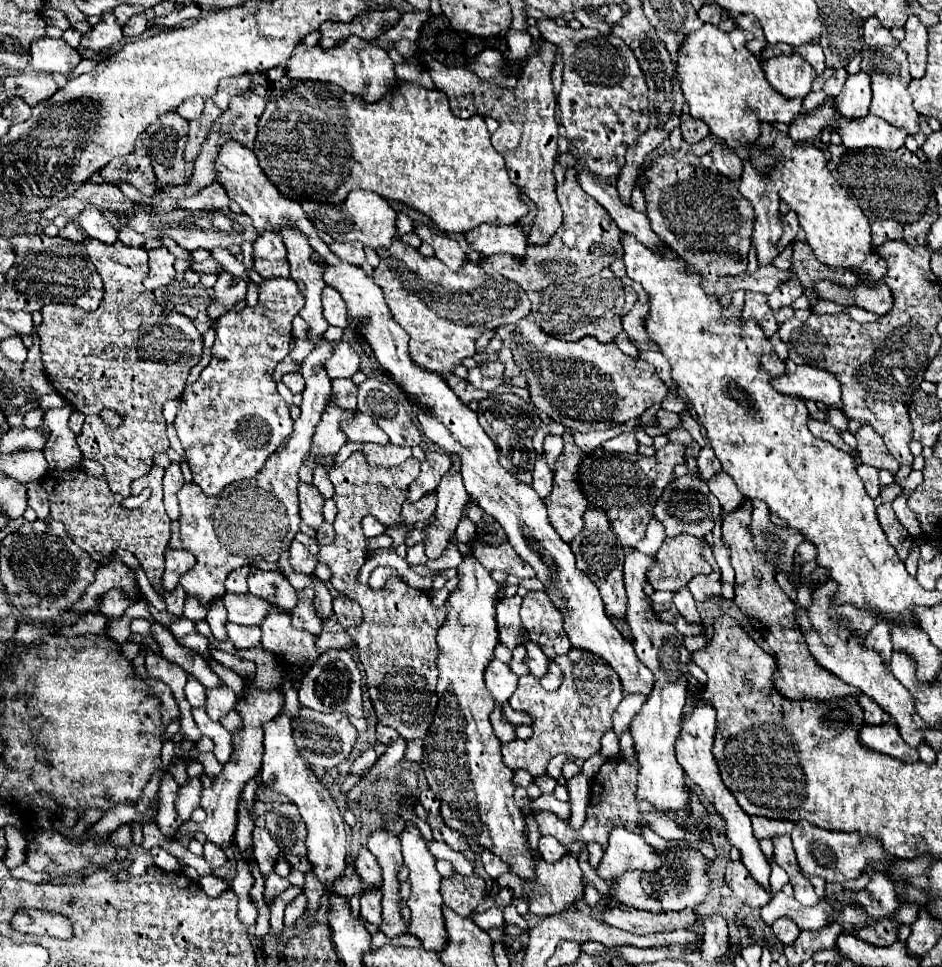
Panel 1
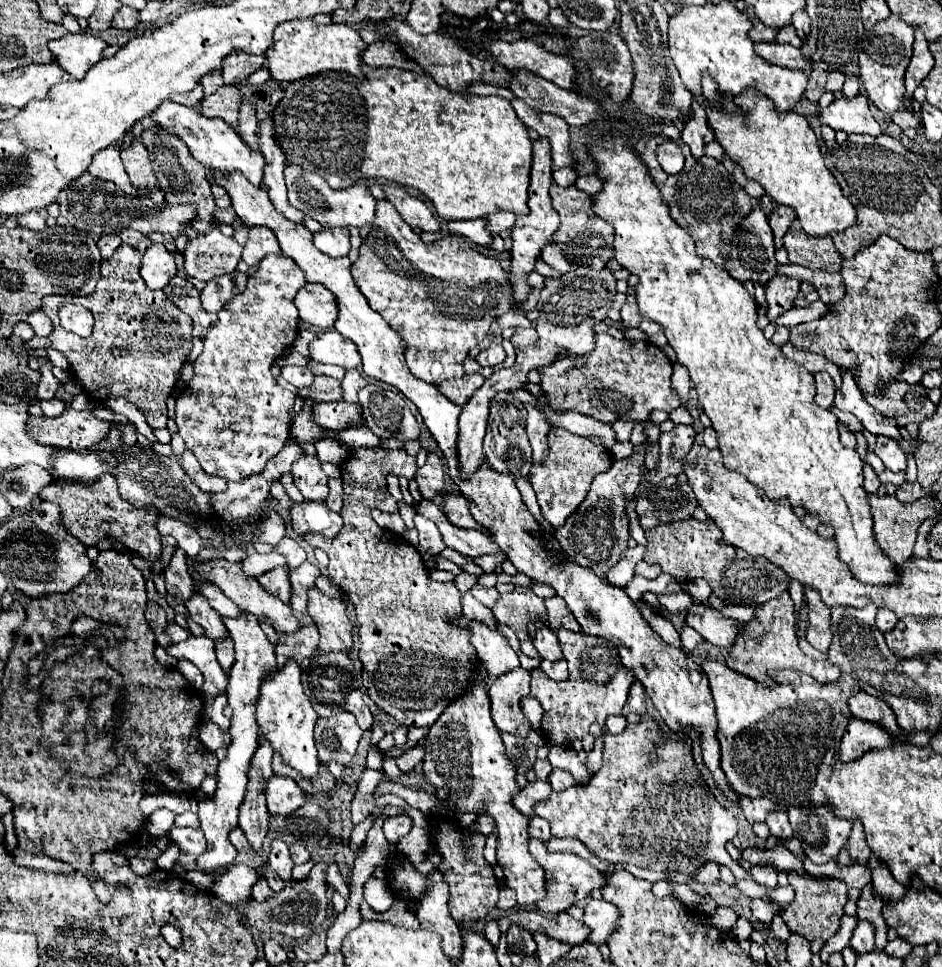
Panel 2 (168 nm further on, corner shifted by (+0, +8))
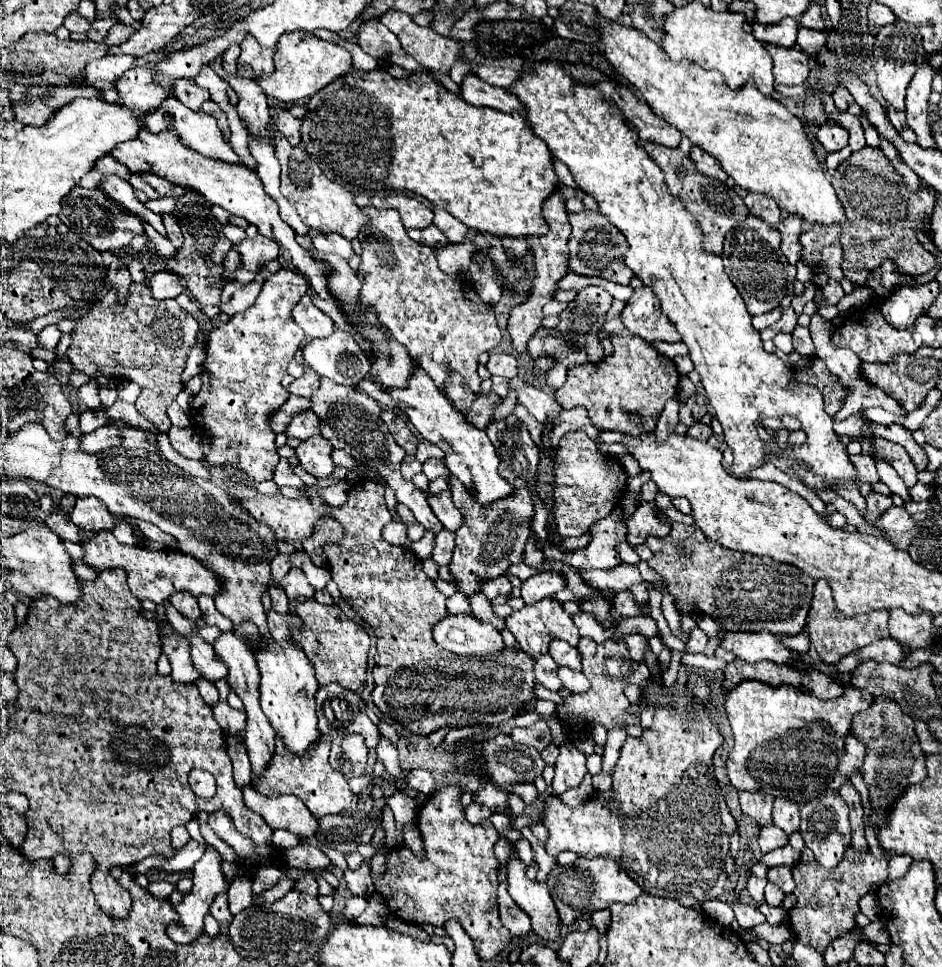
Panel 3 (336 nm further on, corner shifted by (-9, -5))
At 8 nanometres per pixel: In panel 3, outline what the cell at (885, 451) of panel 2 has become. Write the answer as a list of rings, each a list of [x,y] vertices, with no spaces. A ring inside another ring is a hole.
[[[874,437],[874,449],[876,449],[876,453],[878,453],[884,461],[888,461],[888,463],[896,469],[896,473],[902,477],[902,481],[906,483],[908,489],[916,485],[916,481],[918,481],[918,479],[916,479],[916,467],[914,467],[914,463],[910,461],[908,453],[906,453],[900,445],[890,443],[890,441],[886,441],[886,439]]]

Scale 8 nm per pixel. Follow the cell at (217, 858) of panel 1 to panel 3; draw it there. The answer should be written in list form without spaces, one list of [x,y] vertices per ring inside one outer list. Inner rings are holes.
[[[190,839],[162,869],[164,871],[190,871],[194,863],[204,855],[204,851],[206,851],[204,843]]]

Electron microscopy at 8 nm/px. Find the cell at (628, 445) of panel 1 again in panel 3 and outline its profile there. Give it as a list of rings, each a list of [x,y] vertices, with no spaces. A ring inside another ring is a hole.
[[[516,377],[510,381],[512,389],[520,389],[520,403],[538,419],[538,423],[548,423],[552,419],[552,425],[558,423],[558,417],[562,413],[562,407],[556,403],[552,393],[546,393],[538,387],[524,387],[524,383]]]

